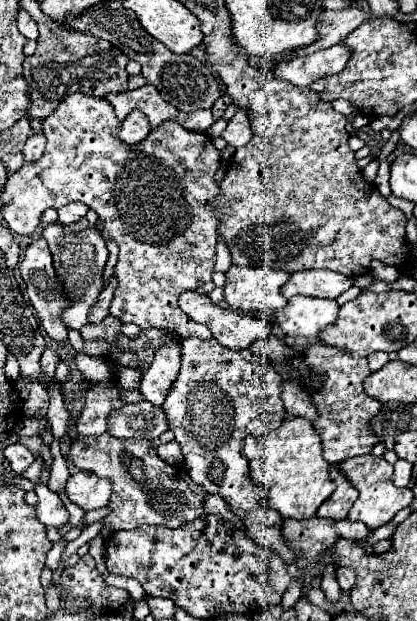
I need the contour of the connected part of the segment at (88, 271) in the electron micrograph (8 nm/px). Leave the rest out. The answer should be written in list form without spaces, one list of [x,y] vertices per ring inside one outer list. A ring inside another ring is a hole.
[[[58,224],[46,226],[42,236],[46,238],[46,242],[52,250],[54,270],[56,270],[60,282],[64,284],[64,292],[70,302],[70,306],[66,310],[62,310],[60,318],[70,330],[80,330],[84,324],[88,324],[90,308],[98,302],[98,296],[104,288],[104,266],[108,260],[108,250],[106,250],[104,238],[96,226],[74,232],[74,230],[68,230],[66,226],[58,226]]]

